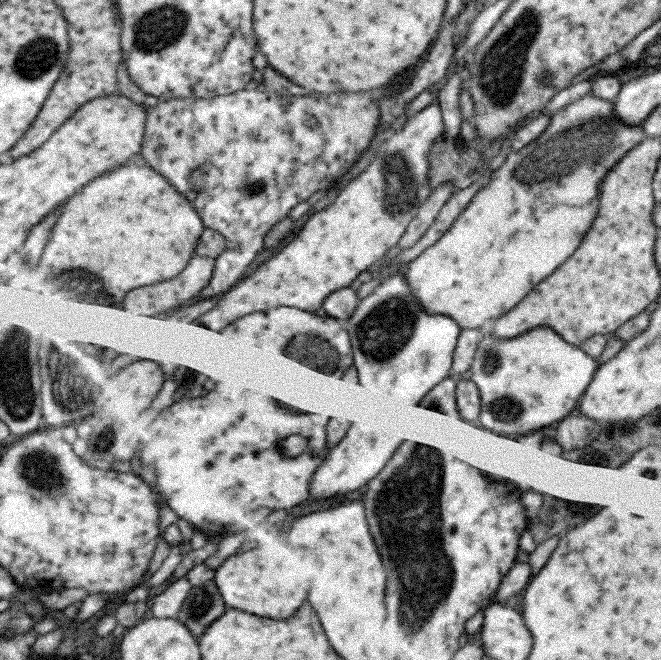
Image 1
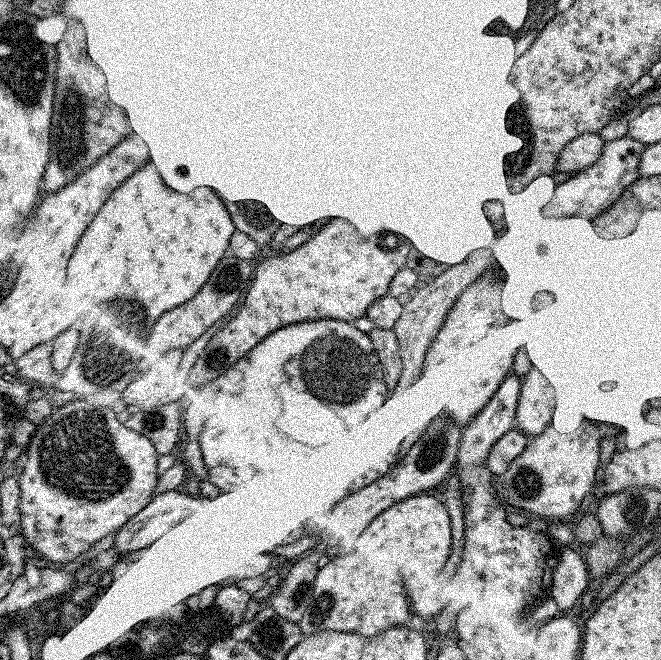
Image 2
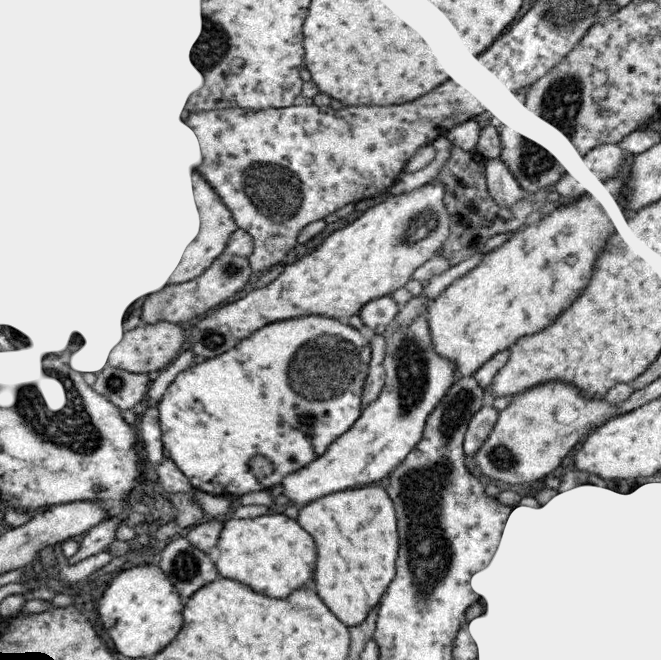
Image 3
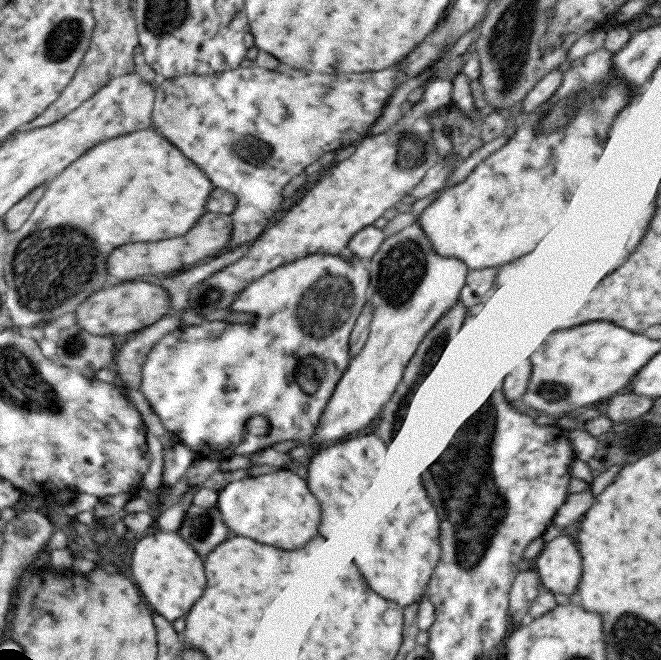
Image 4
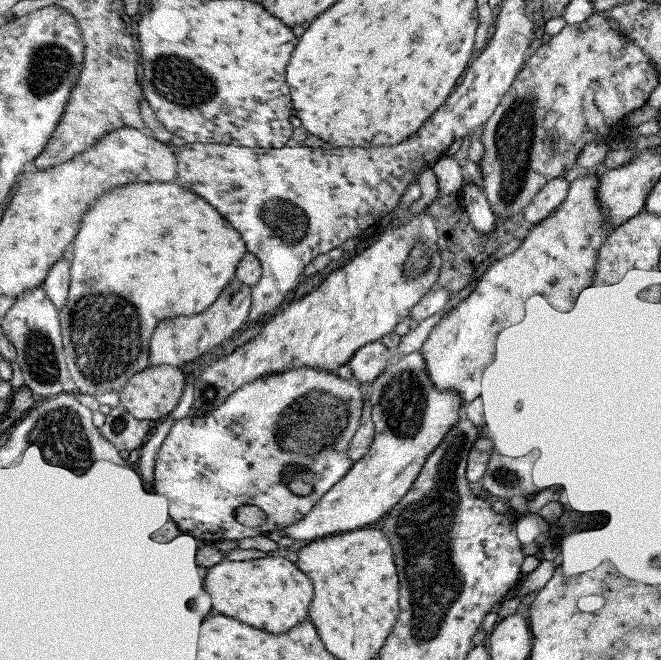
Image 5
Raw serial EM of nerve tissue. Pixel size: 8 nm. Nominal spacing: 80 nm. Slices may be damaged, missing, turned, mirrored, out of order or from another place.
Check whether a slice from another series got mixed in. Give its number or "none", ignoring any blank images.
none

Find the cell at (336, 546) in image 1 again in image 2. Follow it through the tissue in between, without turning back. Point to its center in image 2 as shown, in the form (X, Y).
(410, 538)

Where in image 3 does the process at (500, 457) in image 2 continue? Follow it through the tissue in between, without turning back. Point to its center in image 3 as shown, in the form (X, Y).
(480, 426)

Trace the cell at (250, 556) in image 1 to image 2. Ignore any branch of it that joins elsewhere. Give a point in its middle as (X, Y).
(345, 592)

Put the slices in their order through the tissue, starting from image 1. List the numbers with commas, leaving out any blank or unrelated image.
1, 4, 5, 3, 2

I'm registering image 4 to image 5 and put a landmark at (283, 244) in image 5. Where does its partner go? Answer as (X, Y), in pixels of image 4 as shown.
(250, 175)

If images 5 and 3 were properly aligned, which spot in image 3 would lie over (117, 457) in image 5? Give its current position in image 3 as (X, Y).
(118, 413)

